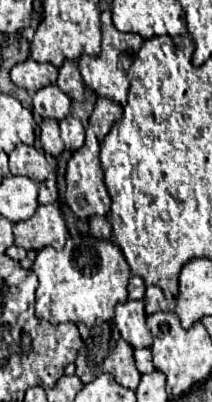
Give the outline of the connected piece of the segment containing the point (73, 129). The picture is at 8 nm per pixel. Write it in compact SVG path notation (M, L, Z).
M69 115L63 121L59 121L59 127L61 127L61 139L67 151L77 151L85 143L85 129L79 119Z

